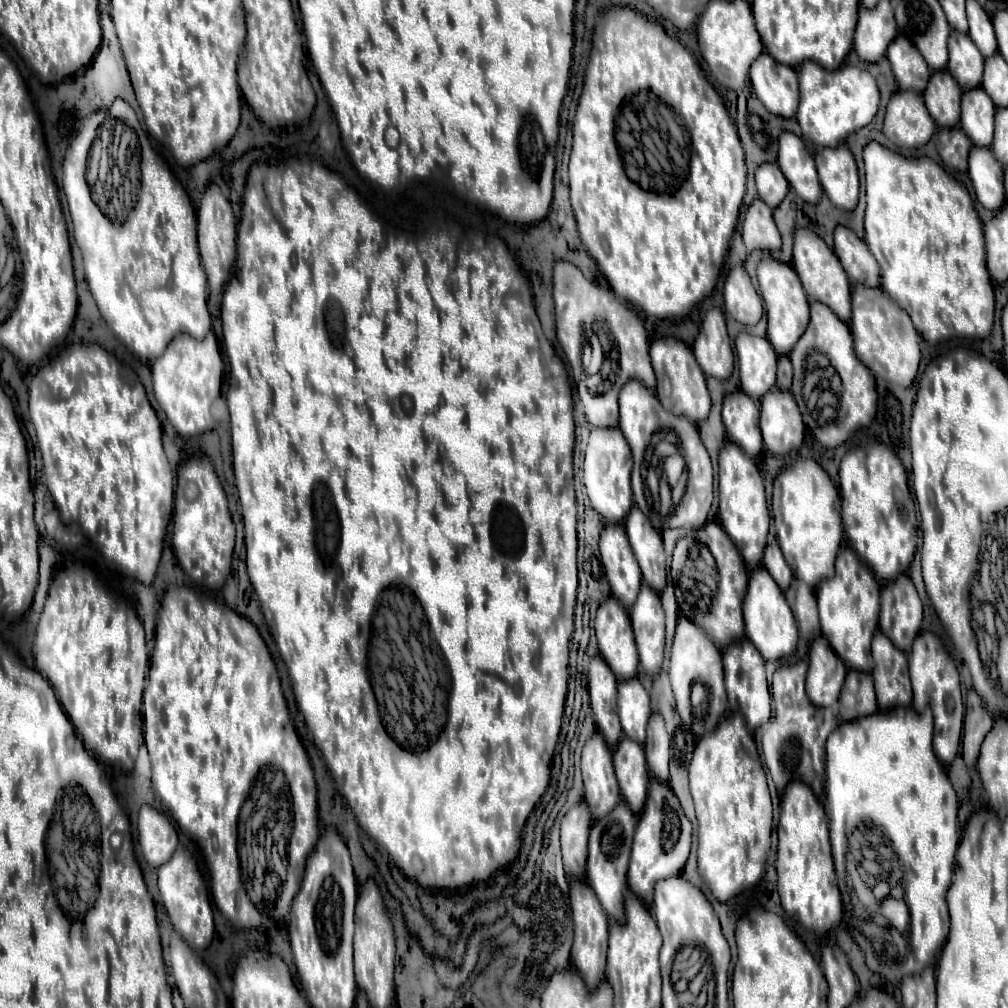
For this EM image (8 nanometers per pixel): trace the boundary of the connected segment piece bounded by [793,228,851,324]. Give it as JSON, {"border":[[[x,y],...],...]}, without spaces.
{"border":[[[799,228],[795,232],[793,268],[799,274],[799,280],[807,292],[807,298],[827,304],[839,316],[839,320],[847,324],[849,316],[851,316],[851,288],[849,288],[847,274],[843,272],[843,266],[841,266],[839,258],[835,256],[835,252],[829,250],[821,238],[817,238],[813,232],[809,232],[805,228]]]}

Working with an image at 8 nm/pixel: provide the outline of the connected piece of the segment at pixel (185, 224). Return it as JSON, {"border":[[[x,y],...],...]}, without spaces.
{"border":[[[83,126],[71,142],[63,162],[63,192],[67,196],[73,220],[73,238],[81,248],[85,280],[97,302],[101,318],[117,336],[117,340],[131,350],[131,354],[151,362],[161,356],[173,336],[189,334],[195,340],[203,340],[211,330],[207,308],[207,276],[201,268],[197,252],[195,210],[189,202],[187,192],[171,174],[167,164],[155,154],[149,142],[141,142],[141,200],[137,200],[137,208],[129,212],[129,220],[125,224],[113,224],[105,220],[97,204],[93,204],[89,186],[85,184],[85,156],[89,156],[89,140],[93,140],[93,130]]]}

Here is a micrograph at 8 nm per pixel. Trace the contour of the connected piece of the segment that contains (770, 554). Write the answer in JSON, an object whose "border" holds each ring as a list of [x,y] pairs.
{"border":[[[767,546],[765,548],[765,558],[763,558],[763,566],[767,568],[767,572],[773,576],[773,580],[777,580],[777,586],[781,588],[781,592],[785,592],[793,580],[791,568],[787,566],[779,546]]]}

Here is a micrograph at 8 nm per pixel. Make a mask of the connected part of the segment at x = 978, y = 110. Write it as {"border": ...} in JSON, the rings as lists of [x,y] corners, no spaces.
{"border":[[[983,88],[963,92],[961,100],[961,130],[969,136],[973,146],[989,148],[993,142],[995,104]]]}

